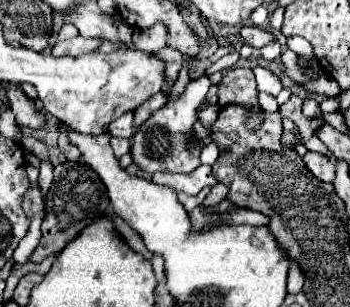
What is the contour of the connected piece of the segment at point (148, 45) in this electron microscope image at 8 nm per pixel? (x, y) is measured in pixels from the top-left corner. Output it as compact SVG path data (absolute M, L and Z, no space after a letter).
M155 25L151 29L139 29L133 33L133 43L137 49L147 51L147 53L155 53L159 49L165 47L167 39L165 39L167 31L163 25Z

